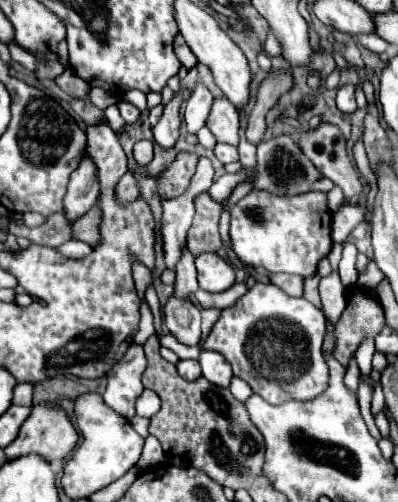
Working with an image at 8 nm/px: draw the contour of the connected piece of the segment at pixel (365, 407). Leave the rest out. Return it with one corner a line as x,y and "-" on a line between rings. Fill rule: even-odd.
364,381
359,382
358,386
358,402
360,406
360,412
364,421
368,427
368,430
372,437
376,438
379,441
382,436
374,423
374,418
371,414
371,401
374,394
374,387
368,385
368,383
364,383

